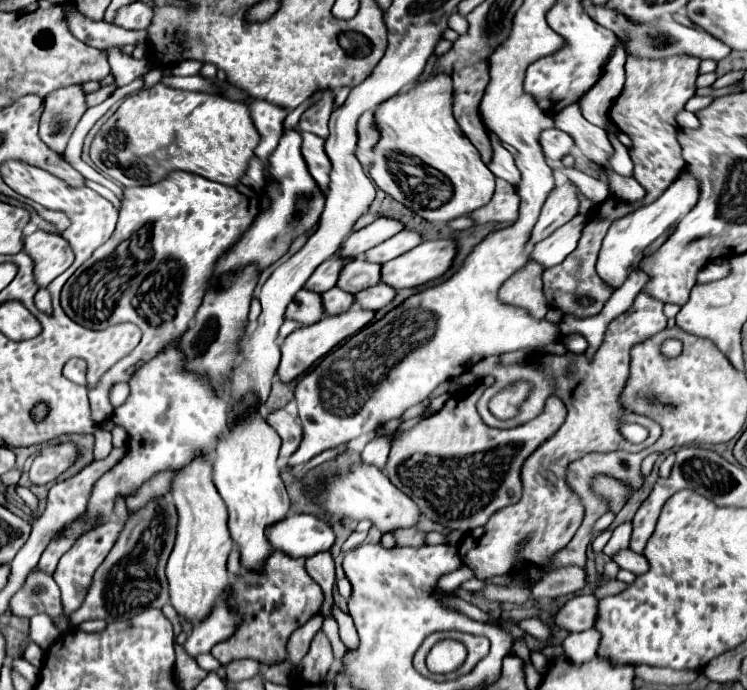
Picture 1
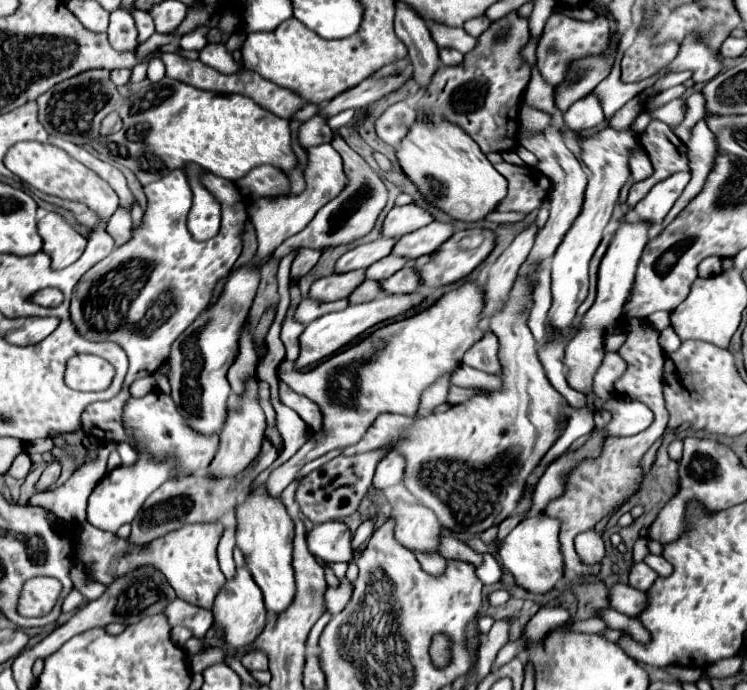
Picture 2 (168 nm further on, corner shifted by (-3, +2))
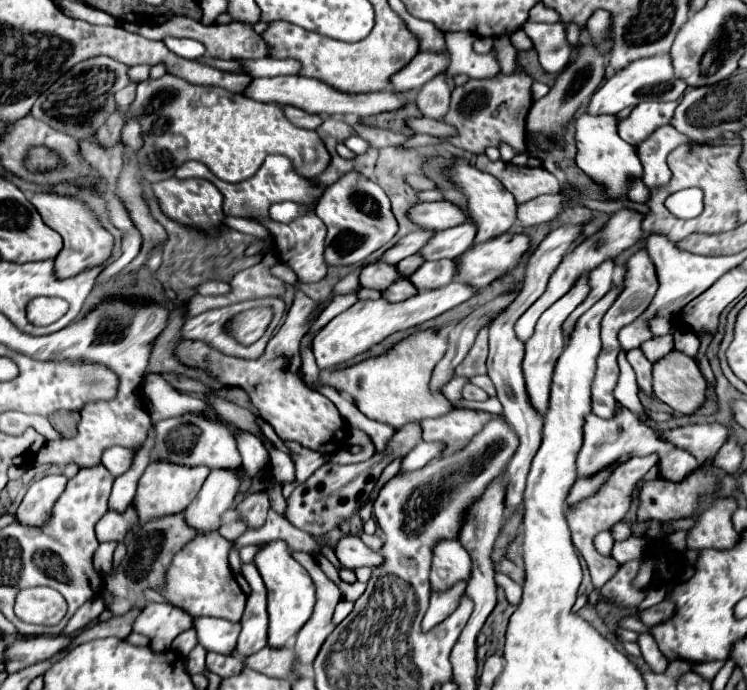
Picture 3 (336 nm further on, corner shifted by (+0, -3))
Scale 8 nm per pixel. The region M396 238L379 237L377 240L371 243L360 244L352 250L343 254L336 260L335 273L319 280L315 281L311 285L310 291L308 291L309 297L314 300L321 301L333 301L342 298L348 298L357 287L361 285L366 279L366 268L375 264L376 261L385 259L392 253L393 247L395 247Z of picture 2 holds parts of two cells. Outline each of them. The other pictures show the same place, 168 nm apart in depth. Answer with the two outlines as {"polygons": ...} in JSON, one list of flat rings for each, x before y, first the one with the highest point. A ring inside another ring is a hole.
{"polygons":[[[379,237,371,243,360,244,343,254,336,260,335,273,352,272,361,268,368,268,376,261,385,259,392,253,396,238]],[[361,268,352,272,334,273,311,285,309,297,314,300,333,301,348,298,366,279,366,269]]]}

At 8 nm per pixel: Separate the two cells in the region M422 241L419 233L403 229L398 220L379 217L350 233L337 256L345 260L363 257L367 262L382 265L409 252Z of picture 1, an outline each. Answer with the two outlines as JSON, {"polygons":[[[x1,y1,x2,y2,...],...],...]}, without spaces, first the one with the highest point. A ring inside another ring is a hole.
{"polygons":[[[379,217,371,224,350,233,342,243,337,256,345,260,364,257,368,250,400,233,402,229,403,225,398,220]],[[402,229,400,233,394,234,388,240,384,240,378,246,368,250,364,254,363,259,367,262,382,265,393,260,393,258,401,256,401,254,409,252,412,248,422,244,422,241,423,239,419,233]]]}

